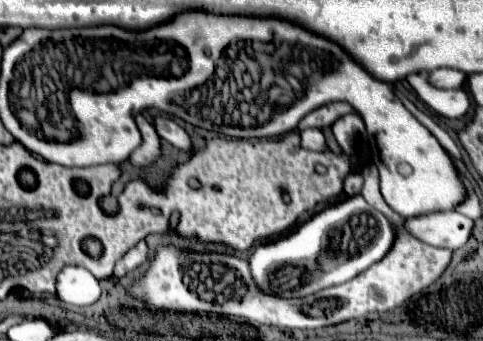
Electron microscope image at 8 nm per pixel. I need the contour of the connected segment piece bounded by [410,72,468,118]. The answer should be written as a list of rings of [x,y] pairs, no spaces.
[[[416,72],[410,74],[412,88],[418,92],[418,96],[438,114],[446,118],[462,118],[466,114],[466,92],[460,90],[442,90],[434,88],[428,80],[428,72]]]

